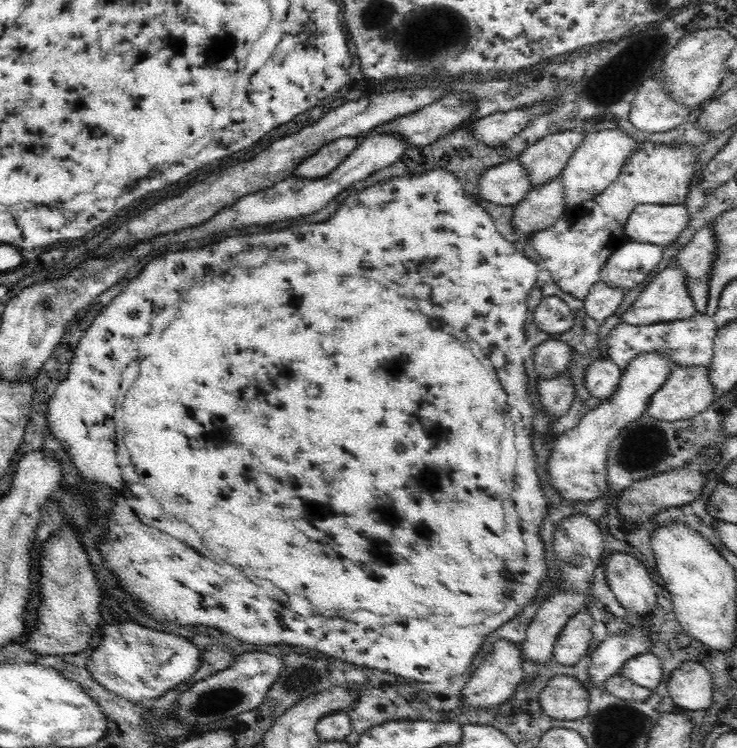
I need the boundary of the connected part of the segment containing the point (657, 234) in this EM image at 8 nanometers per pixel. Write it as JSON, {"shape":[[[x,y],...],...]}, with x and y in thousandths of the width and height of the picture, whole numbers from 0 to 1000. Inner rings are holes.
{"shape":[[[866,274],[841,307],[852,325],[901,330],[923,316],[934,297],[928,274]]]}

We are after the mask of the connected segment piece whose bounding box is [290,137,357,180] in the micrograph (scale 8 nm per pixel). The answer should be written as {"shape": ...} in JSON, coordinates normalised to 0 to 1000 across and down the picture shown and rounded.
{"shape":[[[467,183],[438,195],[425,207],[407,215],[393,237],[434,241],[449,234],[456,223],[484,197],[483,183]]]}

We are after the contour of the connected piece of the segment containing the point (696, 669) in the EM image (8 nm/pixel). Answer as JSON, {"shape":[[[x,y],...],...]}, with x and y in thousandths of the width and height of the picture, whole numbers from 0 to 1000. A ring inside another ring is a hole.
{"shape":[[[931,882],[910,900],[904,918],[917,947],[931,952],[951,951],[965,943],[969,925],[969,917],[963,914],[966,904],[953,888]]]}

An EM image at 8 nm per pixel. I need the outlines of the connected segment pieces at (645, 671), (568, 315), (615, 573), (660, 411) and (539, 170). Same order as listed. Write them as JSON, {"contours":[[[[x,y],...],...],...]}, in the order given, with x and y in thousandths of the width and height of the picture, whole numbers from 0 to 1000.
{"contours":[[[[882,870],[853,880],[840,900],[874,920],[890,922],[898,914],[900,892],[896,881]]],[[[738,397],[723,417],[722,428],[730,441],[745,449],[776,439],[776,416],[760,397]]],[[[834,738],[824,746],[820,757],[822,781],[849,820],[870,825],[890,813],[887,777],[863,745]]],[[[917,491],[909,496],[904,509],[893,519],[877,541],[874,556],[890,559],[904,566],[935,561],[955,551],[970,539],[970,520],[958,504],[958,491]]],[[[782,175],[745,179],[708,201],[700,215],[708,221],[719,253],[753,241],[792,182]]]]}

